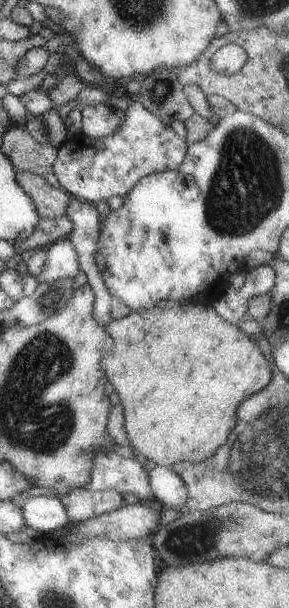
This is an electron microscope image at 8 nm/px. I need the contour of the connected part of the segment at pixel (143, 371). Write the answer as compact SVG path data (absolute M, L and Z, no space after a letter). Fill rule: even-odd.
M177 304L173 308L161 308L153 306L151 308L141 308L139 310L130 310L129 313L119 319L111 319L107 324L103 325L103 330L107 332L107 336L111 338L113 346L109 352L105 352L105 356L99 360L99 366L103 368L105 376L109 378L111 386L115 388L115 394L119 396L121 404L123 404L123 428L125 430L127 442L131 447L144 456L147 460L155 462L156 465L165 465L171 467L177 462L191 462L191 464L199 464L205 458L213 456L213 452L222 446L227 440L227 434L231 432L235 424L235 410L237 404L240 404L253 392L257 392L269 384L271 380L271 372L273 367L263 358L259 344L253 337L244 333L236 324L225 322L210 306L203 304Z

